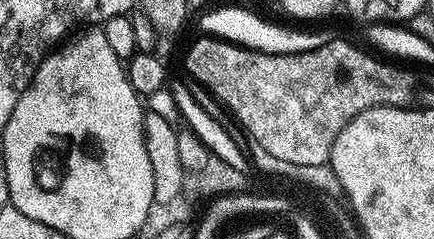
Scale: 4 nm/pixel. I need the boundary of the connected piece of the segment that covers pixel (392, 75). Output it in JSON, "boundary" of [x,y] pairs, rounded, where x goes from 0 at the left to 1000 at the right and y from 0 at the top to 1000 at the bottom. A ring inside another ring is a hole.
{"boundary":[[[477,142],[459,159],[463,167],[447,172],[424,234],[422,297],[465,347],[525,469],[535,464],[544,481],[544,519],[574,573],[583,569],[597,615],[611,619],[659,678],[684,678],[696,690],[758,682],[779,561],[832,469],[829,418],[853,414],[857,385],[869,385],[869,402],[848,423],[862,452],[926,452],[952,431],[949,397],[959,385],[959,335],[935,289],[919,285],[931,276],[896,259],[855,213],[836,218],[788,159],[774,159],[747,192],[735,192],[733,205],[664,226],[599,222],[594,209],[562,201],[558,188],[535,184],[525,167],[507,167]]]}

